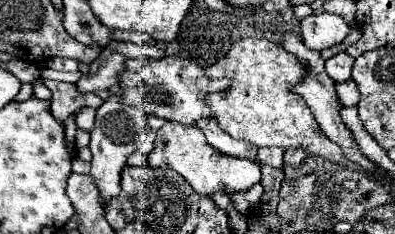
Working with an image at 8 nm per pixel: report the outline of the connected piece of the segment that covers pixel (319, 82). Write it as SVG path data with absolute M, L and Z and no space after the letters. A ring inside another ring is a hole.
M291 33L283 37L283 47L285 47L287 51L295 53L299 59L303 59L303 61L309 65L309 73L307 73L307 77L303 79L303 83L295 85L295 91L305 99L305 103L307 103L309 109L313 111L313 115L315 115L315 119L317 119L321 131L323 131L333 143L337 143L337 145L341 147L341 151L343 151L343 155L347 155L347 159L351 159L351 161L357 163L359 167L363 167L363 169L375 173L375 165L373 165L373 163L371 163L371 161L359 151L359 147L357 147L357 143L355 143L351 131L347 129L347 125L343 123L343 119L341 119L341 115L339 115L339 99L337 99L337 95L335 95L335 83L333 83L331 77L325 73L325 67L323 67L325 61L321 59L319 51L307 49L307 47L303 45L303 41L301 41L299 37L291 35Z

